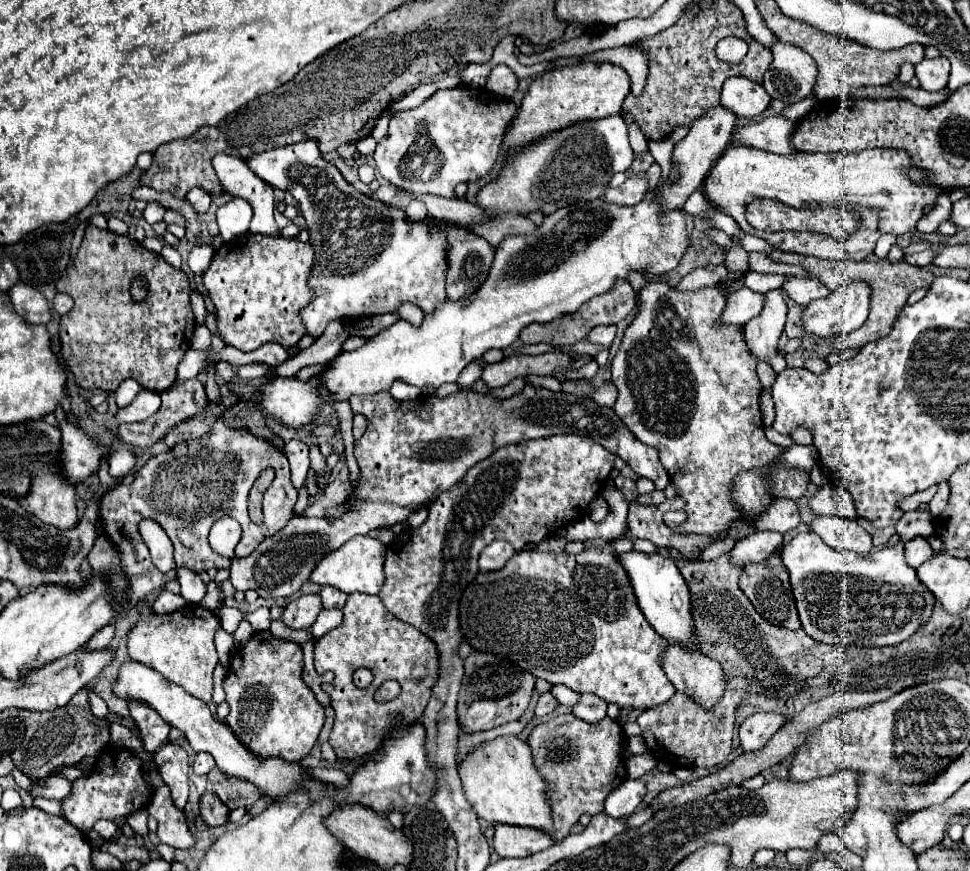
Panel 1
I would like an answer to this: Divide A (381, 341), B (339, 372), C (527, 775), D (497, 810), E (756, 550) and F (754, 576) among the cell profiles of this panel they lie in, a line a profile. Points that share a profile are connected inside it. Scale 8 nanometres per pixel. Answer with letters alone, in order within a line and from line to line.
A B
C D
E
F

